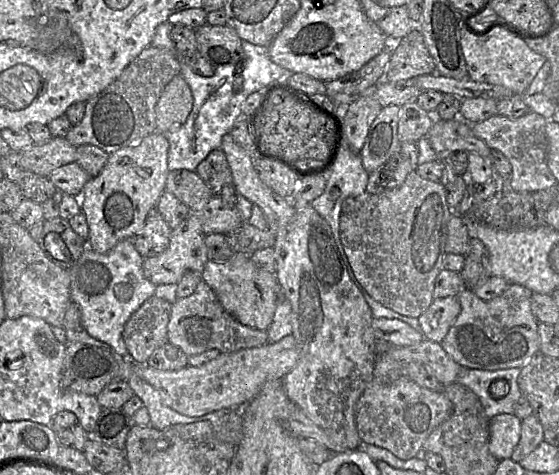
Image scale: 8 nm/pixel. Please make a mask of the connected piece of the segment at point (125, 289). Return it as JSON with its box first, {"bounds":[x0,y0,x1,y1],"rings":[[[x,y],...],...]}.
{"bounds":[68,238,156,356],"rings":[[[133,238],[120,241],[107,253],[98,253],[87,245],[78,261],[68,270],[70,275],[71,300],[80,308],[81,322],[87,332],[94,338],[108,344],[117,356],[128,354],[123,339],[123,329],[131,315],[151,296],[156,286],[143,272],[144,258],[135,248]]]}

